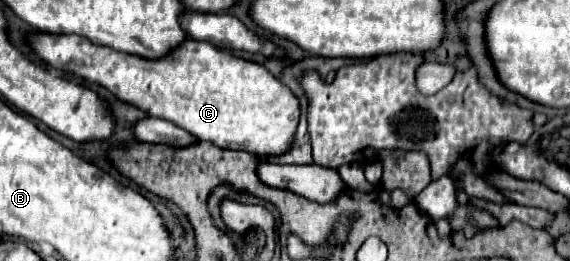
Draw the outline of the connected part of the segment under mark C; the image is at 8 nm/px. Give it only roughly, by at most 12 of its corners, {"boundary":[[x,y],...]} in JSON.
{"boundary":[[40,34],[52,68],[198,140],[260,158],[300,100],[262,64],[186,40],[160,60]]}

